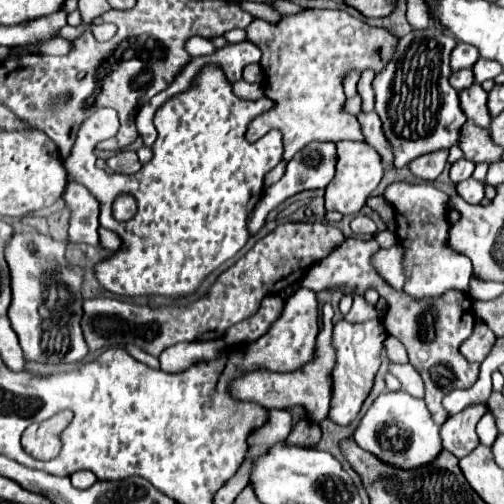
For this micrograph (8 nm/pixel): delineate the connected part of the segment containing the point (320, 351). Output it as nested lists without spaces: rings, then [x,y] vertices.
[[[331,304],[323,306],[323,330],[319,332],[317,338],[317,352],[315,352],[315,362],[309,362],[307,366],[287,372],[287,374],[277,374],[269,370],[259,370],[245,374],[237,378],[231,384],[231,394],[235,400],[253,400],[259,402],[268,409],[288,409],[291,406],[303,406],[307,412],[307,418],[311,424],[319,424],[329,416],[331,408],[331,392],[333,392],[333,368],[335,368],[335,346],[333,346],[333,324],[331,324],[333,308]]]

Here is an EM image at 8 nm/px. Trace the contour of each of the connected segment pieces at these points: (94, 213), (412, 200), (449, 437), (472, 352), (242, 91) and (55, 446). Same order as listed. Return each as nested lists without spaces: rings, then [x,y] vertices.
[[[73,182],[67,186],[63,200],[67,202],[67,208],[72,210],[68,229],[69,240],[67,242],[87,240],[87,242],[91,242],[91,246],[101,248],[99,236],[97,236],[99,202],[91,196],[91,192],[85,186],[73,184]]]
[[[395,182],[385,190],[385,200],[393,204],[395,218],[399,218],[397,238],[405,248],[405,292],[413,298],[437,296],[443,290],[469,290],[469,278],[473,272],[471,260],[463,254],[455,254],[447,246],[447,202],[449,196],[431,184],[405,184]]]
[[[483,404],[483,410],[477,406],[469,406],[459,414],[453,414],[443,426],[441,426],[441,438],[443,448],[451,452],[457,458],[467,456],[471,450],[479,446],[479,436],[475,432],[477,422],[487,412],[487,406]]]
[[[477,322],[475,324],[475,330],[473,330],[473,334],[471,334],[471,338],[467,338],[463,344],[461,344],[461,354],[467,358],[467,360],[471,360],[471,362],[477,362],[477,364],[481,364],[485,358],[487,358],[487,354],[489,354],[489,350],[491,350],[491,346],[495,344],[495,334],[491,332],[491,328],[485,324],[485,322]]]
[[[239,80],[233,84],[233,92],[245,100],[257,100],[263,98],[263,84],[249,84],[245,80]]]
[[[63,410],[55,414],[51,420],[31,424],[21,437],[24,451],[39,460],[48,461],[55,458],[62,447],[59,434],[71,422],[71,418],[73,418],[73,412]]]

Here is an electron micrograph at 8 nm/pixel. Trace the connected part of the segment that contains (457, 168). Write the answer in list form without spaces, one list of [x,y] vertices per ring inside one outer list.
[[[461,158],[459,162],[455,162],[455,164],[451,166],[451,182],[453,182],[453,184],[459,184],[459,182],[467,180],[467,178],[473,174],[473,170],[475,170],[475,164],[473,164],[471,160]]]

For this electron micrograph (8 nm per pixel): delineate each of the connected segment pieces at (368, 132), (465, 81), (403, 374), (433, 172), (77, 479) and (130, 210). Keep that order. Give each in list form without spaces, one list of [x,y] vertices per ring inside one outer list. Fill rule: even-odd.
[[[361,112],[357,118],[361,122],[361,128],[363,128],[363,134],[367,138],[367,144],[373,146],[379,152],[383,166],[389,168],[391,166],[391,148],[387,146],[387,138],[383,138],[379,116],[375,112]]]
[[[459,70],[459,72],[453,72],[451,74],[451,78],[449,78],[449,82],[451,82],[451,86],[455,88],[455,90],[465,90],[465,88],[469,88],[473,82],[475,82],[475,78],[473,78],[473,70]]]
[[[391,364],[391,374],[395,374],[401,380],[403,390],[409,392],[413,398],[425,396],[423,378],[419,376],[419,372],[411,364]]]
[[[445,148],[443,150],[435,150],[435,152],[429,152],[429,154],[423,154],[423,156],[415,158],[409,164],[409,168],[419,178],[435,180],[443,172],[443,168],[447,164],[447,156],[449,156],[449,150],[445,150]]]
[[[79,470],[75,474],[71,474],[71,482],[73,486],[79,486],[79,488],[89,488],[95,484],[95,474],[91,474],[89,470]]]
[[[119,194],[113,202],[113,218],[115,220],[129,220],[135,216],[137,202],[131,194]]]

